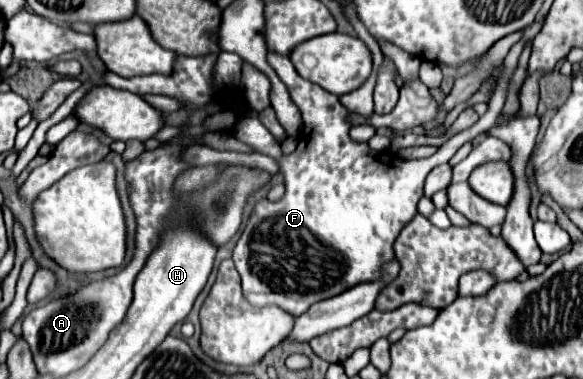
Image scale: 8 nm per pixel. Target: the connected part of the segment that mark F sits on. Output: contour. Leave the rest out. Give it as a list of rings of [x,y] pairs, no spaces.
[[[518,41],[506,55],[506,71],[496,87],[496,93],[492,95],[492,99],[488,103],[486,115],[482,115],[478,119],[478,123],[472,125],[470,129],[448,139],[442,147],[438,147],[438,151],[432,157],[418,159],[418,161],[400,159],[392,151],[376,153],[368,147],[368,143],[358,143],[358,141],[350,139],[350,135],[348,135],[348,131],[352,129],[352,123],[348,121],[350,111],[340,103],[340,99],[334,93],[328,93],[326,89],[322,89],[320,85],[302,79],[288,57],[270,53],[268,63],[274,67],[278,77],[286,83],[292,101],[298,105],[298,109],[302,113],[304,125],[298,135],[298,147],[292,155],[282,155],[281,146],[261,123],[256,112],[250,112],[242,117],[233,131],[235,138],[250,145],[252,149],[274,157],[280,167],[280,173],[284,175],[284,183],[286,183],[286,193],[280,201],[268,201],[268,199],[256,201],[252,215],[248,217],[246,227],[234,247],[232,259],[242,277],[242,289],[244,289],[246,301],[250,301],[250,305],[254,305],[254,307],[278,305],[280,309],[298,317],[298,315],[306,313],[306,309],[310,309],[310,305],[314,305],[318,301],[330,299],[330,297],[346,291],[352,285],[358,285],[364,281],[374,281],[380,275],[382,261],[386,263],[394,257],[392,245],[394,245],[398,233],[418,213],[416,203],[424,195],[422,187],[424,187],[426,175],[438,163],[448,163],[450,157],[458,151],[458,147],[462,147],[462,143],[472,141],[478,133],[488,131],[494,125],[494,121],[498,119],[498,115],[504,107],[504,99],[506,99],[506,83],[518,65],[522,47],[524,47],[524,43]]]

